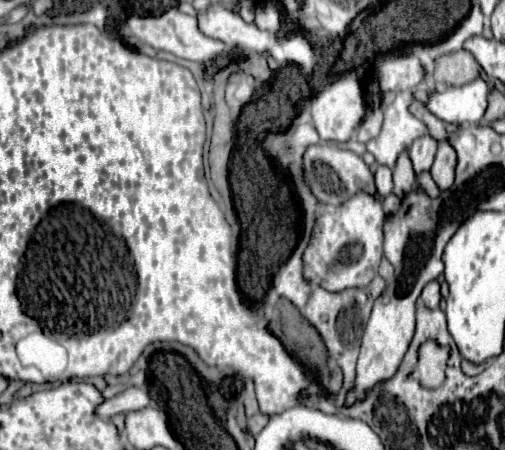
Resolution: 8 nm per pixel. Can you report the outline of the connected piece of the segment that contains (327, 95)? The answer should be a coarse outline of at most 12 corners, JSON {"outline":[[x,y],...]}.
{"outline":[[354,72],[312,98],[322,140],[350,140],[366,112]]}

